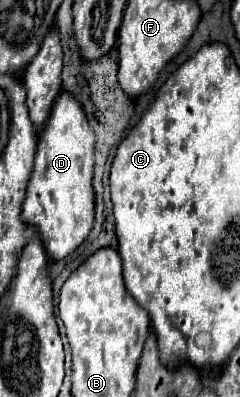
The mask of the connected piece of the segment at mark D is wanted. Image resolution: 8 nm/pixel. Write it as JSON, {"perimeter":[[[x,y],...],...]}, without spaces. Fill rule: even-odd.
{"perimeter":[[[67,92],[55,100],[55,110],[39,134],[35,166],[23,202],[21,218],[25,224],[37,228],[43,238],[43,246],[53,260],[63,260],[89,236],[95,218],[95,192],[91,186],[93,178],[93,150],[95,136],[87,124],[81,104]]]}

